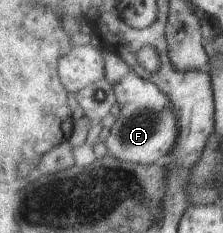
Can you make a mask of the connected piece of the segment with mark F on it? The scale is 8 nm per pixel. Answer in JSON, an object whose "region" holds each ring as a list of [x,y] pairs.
{"region":[[[105,48],[104,56],[106,78],[113,84],[120,109],[118,118],[105,141],[108,153],[121,161],[144,166],[163,163],[170,159],[180,139],[180,125],[169,94],[161,91],[156,83],[144,80],[112,48]]]}

